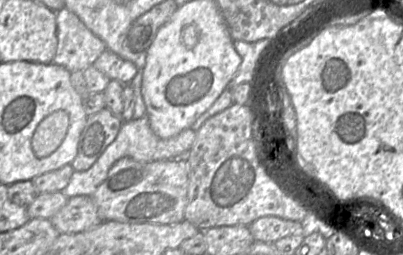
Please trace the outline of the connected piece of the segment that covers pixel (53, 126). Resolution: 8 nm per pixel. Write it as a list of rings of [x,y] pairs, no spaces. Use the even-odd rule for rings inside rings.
[[[65,110],[49,114],[36,128],[31,139],[35,156],[44,158],[51,155],[63,142],[69,129],[69,115]]]

